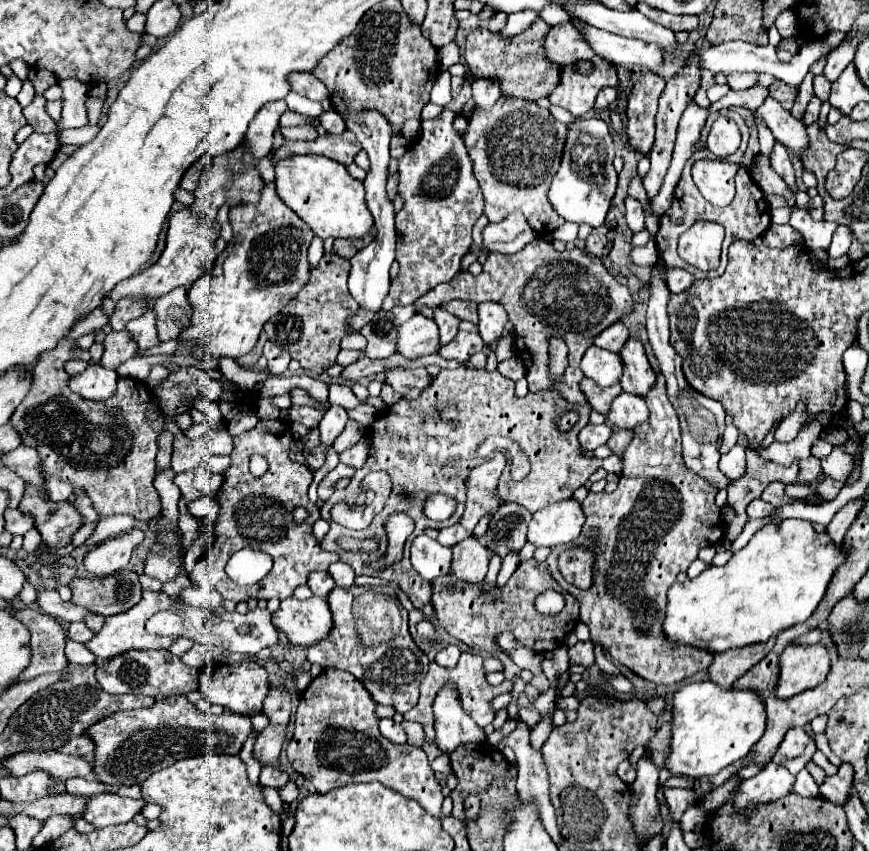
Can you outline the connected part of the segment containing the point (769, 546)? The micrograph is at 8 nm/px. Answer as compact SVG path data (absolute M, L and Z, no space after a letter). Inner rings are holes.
M785 519L779 529L765 525L753 535L753 539L723 567L707 567L695 579L685 583L675 581L667 591L667 609L663 621L663 635L671 643L689 645L705 649L709 653L721 653L727 649L741 649L751 643L763 643L771 635L789 629L791 625L803 623L817 609L823 593L835 573L837 565L843 563L843 551L837 545L831 545L827 533L815 533L813 525L803 519Z

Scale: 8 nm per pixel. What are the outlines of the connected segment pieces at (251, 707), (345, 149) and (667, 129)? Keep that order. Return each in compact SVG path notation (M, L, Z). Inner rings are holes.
M243 661L233 665L207 665L201 669L199 675L199 691L203 693L203 699L209 699L209 703L223 705L233 713L249 717L261 711L263 701L267 697L267 685L269 685L269 675L255 661Z
M345 131L341 135L327 133L323 137L317 137L315 141L285 141L285 145L275 153L273 163L277 163L283 157L289 157L293 153L297 153L297 155L315 153L315 155L329 157L337 163L351 165L359 151L361 151L361 145L359 145L359 141L355 141L355 135L351 131Z
M697 51L689 55L687 63L683 65L683 69L679 69L669 81L667 81L667 87L663 91L663 97L659 99L659 113L657 113L657 135L655 135L655 143L653 143L653 151L649 155L651 159L651 169L647 173L647 177L643 179L643 187L647 191L647 199L651 201L661 185L663 185L663 179L665 179L665 173L669 169L669 163L671 163L671 155L673 155L673 147L675 147L675 137L677 137L677 123L683 115L683 111L687 109L689 101L693 99L695 91L699 89L699 83L701 83L701 73L699 73L699 55Z

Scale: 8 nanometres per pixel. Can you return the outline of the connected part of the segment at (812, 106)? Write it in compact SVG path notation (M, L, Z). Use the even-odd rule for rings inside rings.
M813 97L811 103L807 105L807 113L805 113L803 123L805 123L805 125L811 125L813 121L817 121L817 117L819 117L819 109L821 109L821 101L819 101L819 97Z

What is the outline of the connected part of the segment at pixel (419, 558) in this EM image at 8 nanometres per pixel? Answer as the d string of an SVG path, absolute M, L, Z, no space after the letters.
M419 535L411 545L411 563L423 579L433 581L439 575L447 575L451 565L451 549L443 547L437 539Z

